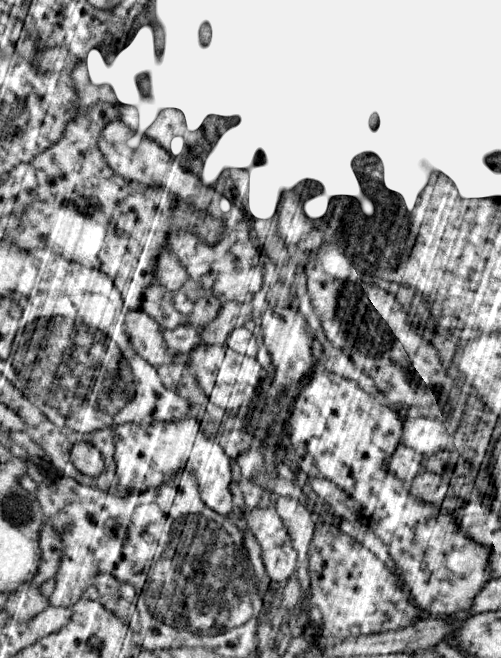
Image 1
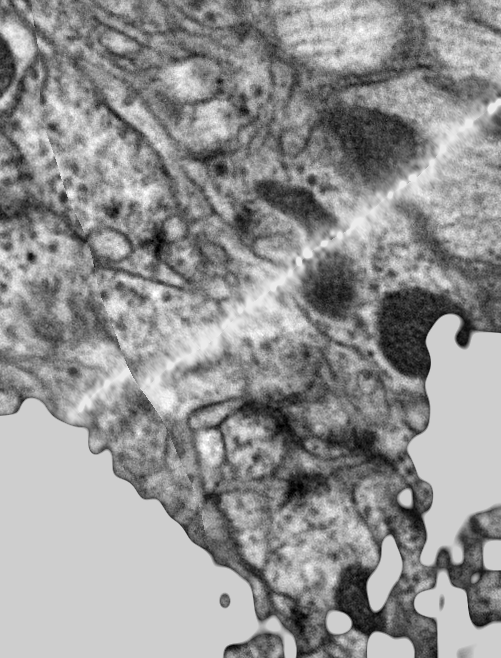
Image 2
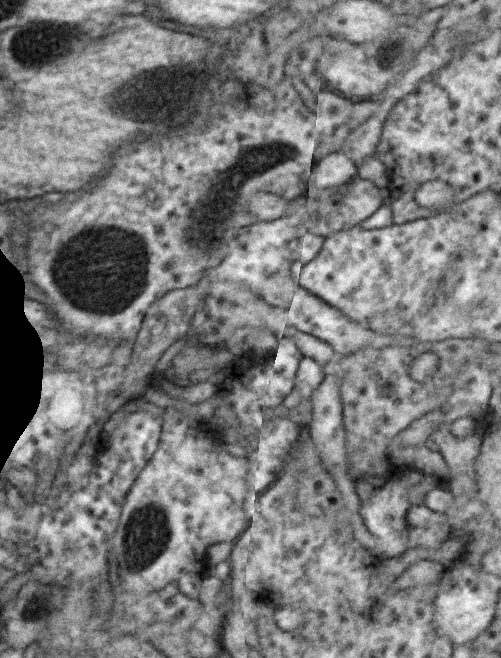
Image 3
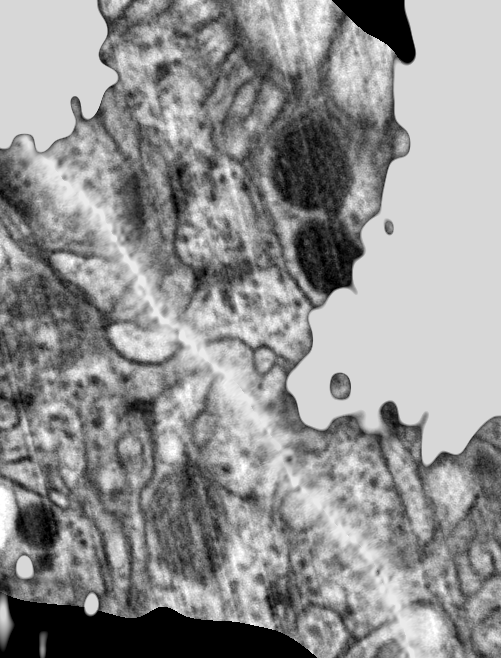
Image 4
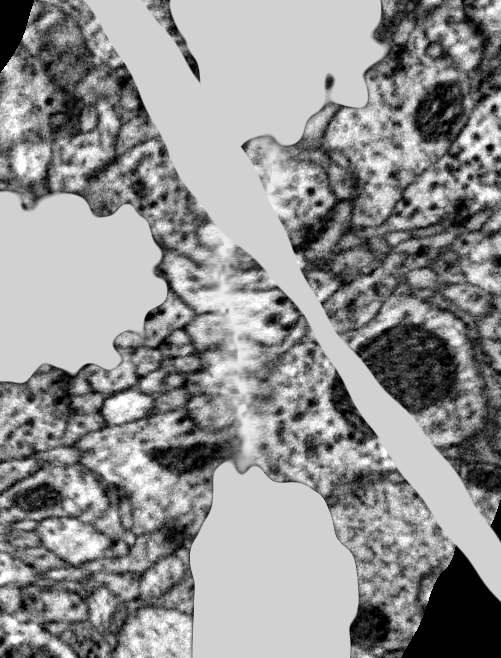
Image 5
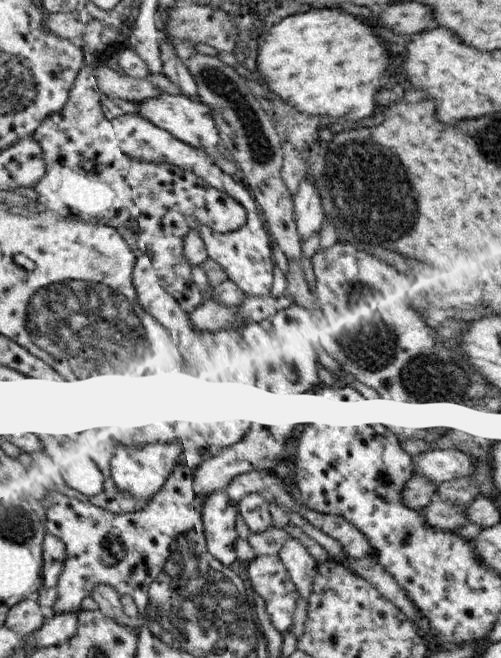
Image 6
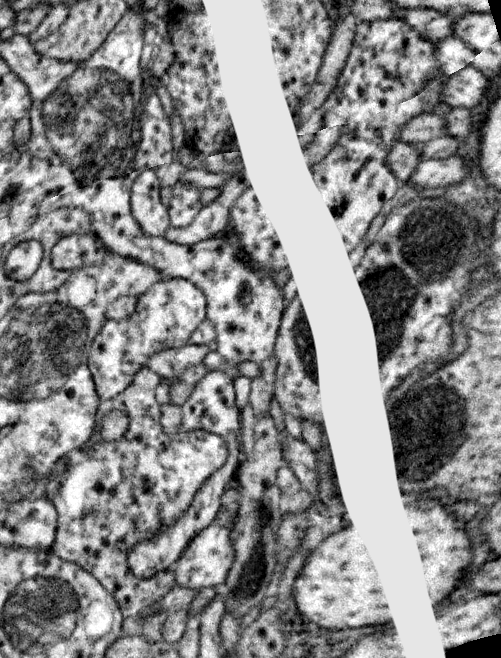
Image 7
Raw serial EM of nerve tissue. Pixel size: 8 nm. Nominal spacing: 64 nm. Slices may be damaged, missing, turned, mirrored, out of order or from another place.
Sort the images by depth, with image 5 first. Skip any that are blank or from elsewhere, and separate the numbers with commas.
5, 3, 2, 4, 7, 6, 1

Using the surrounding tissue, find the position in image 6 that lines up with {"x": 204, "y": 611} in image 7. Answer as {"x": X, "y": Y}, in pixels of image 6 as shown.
{"x": 172, "y": 72}

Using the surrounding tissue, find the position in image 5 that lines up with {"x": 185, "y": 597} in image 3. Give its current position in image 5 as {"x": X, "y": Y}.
{"x": 426, "y": 36}

